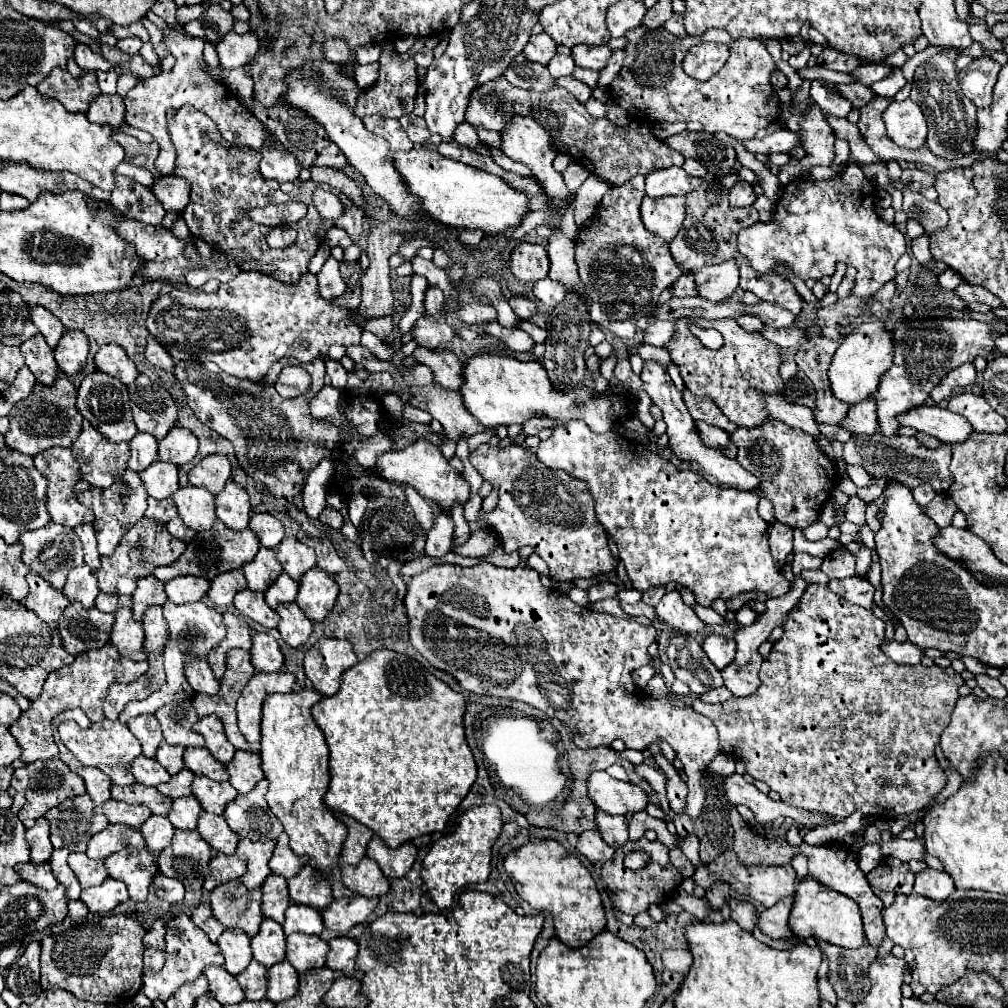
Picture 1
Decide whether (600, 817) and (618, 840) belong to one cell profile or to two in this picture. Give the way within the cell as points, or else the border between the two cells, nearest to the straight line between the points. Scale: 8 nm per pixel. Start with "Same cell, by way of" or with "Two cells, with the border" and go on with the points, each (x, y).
Same cell, by way of (618, 837)

